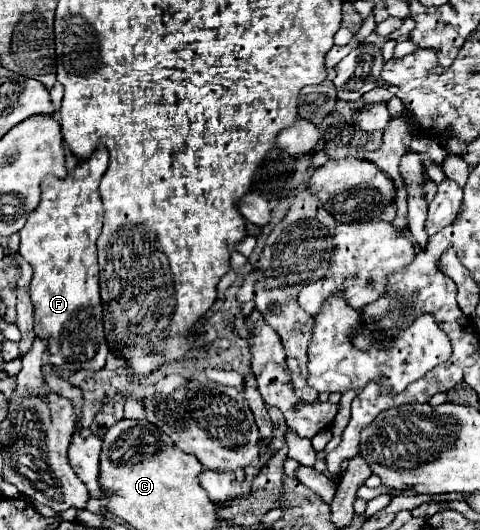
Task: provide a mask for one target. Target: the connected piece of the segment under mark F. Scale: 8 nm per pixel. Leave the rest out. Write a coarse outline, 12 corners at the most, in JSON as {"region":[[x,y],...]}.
{"region":[[108,150],[42,180],[20,230],[34,332],[56,368],[98,372],[96,240]]}

